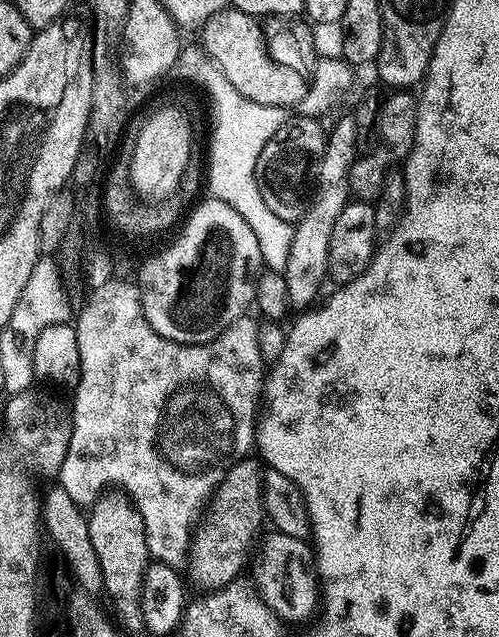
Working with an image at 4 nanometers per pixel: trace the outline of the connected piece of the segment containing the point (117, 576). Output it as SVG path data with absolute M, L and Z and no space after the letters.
M121 491L103 493L90 506L87 516L91 545L103 570L106 596L113 599L121 612L136 614L140 610L143 575L151 559L143 517L129 496Z

